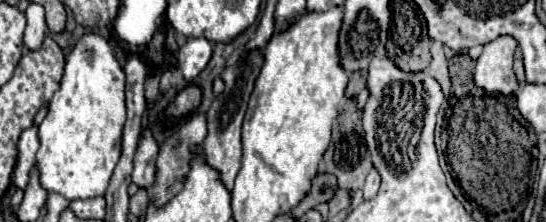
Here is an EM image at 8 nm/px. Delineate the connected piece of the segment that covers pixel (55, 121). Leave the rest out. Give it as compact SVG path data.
M84 34L72 48L60 88L50 100L46 118L40 124L40 150L36 154L36 166L40 170L40 186L46 192L56 192L66 200L86 200L104 196L112 172L122 154L122 126L126 120L124 106L124 70L120 68L112 46L98 34Z

